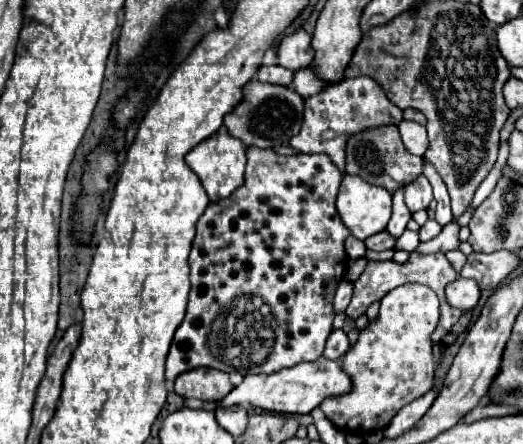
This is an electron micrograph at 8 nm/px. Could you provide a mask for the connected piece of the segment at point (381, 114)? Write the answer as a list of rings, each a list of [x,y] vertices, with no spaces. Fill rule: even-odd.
[[[349,78],[341,80],[337,84],[331,84],[323,92],[311,96],[305,100],[305,116],[303,126],[297,136],[291,138],[289,146],[303,154],[329,154],[331,160],[339,166],[341,172],[345,172],[345,142],[351,134],[383,126],[383,124],[399,124],[403,120],[403,112],[379,90],[379,84],[373,78]]]

